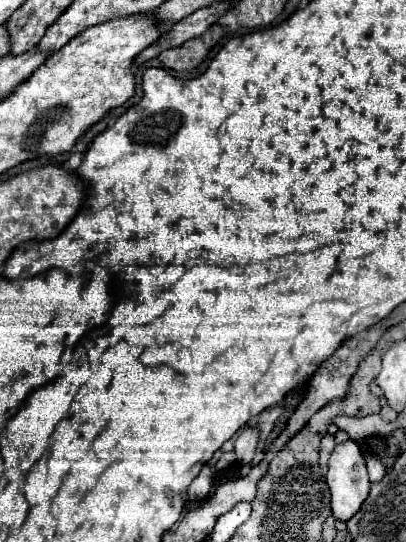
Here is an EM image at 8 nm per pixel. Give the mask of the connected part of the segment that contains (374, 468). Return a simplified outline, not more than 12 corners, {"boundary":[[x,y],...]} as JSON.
{"boundary":[[368,458],[370,482],[384,478],[384,464],[376,458]]}

